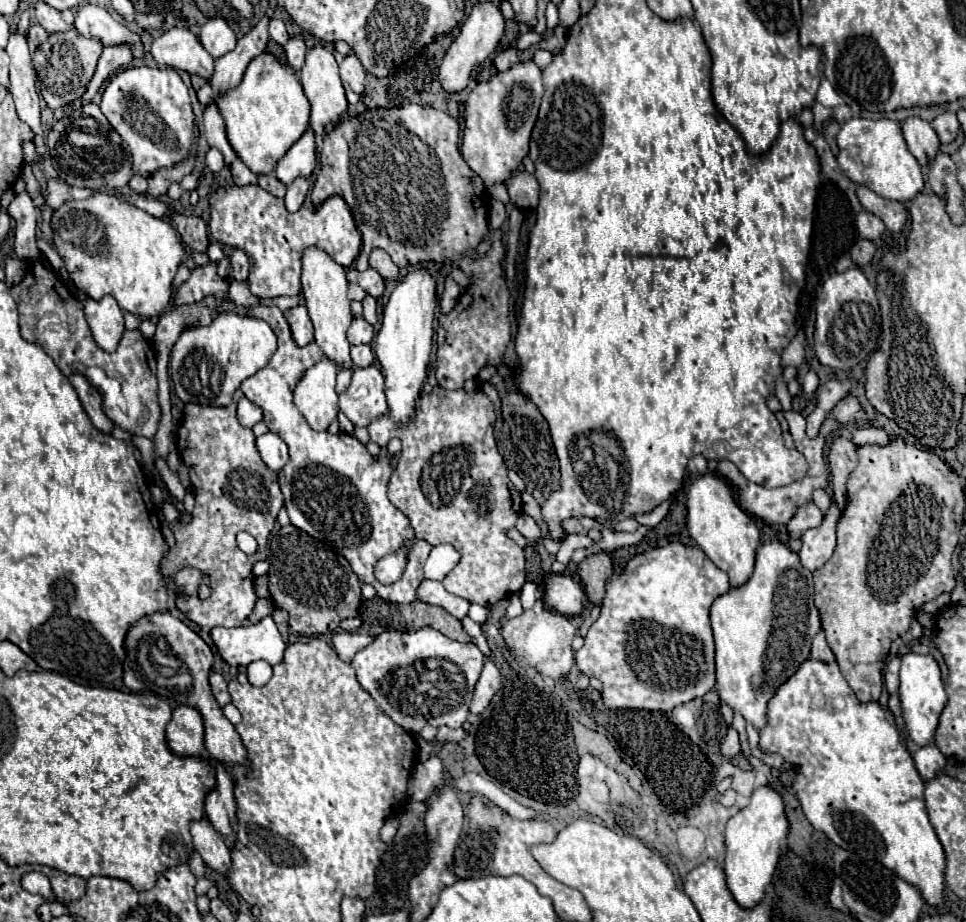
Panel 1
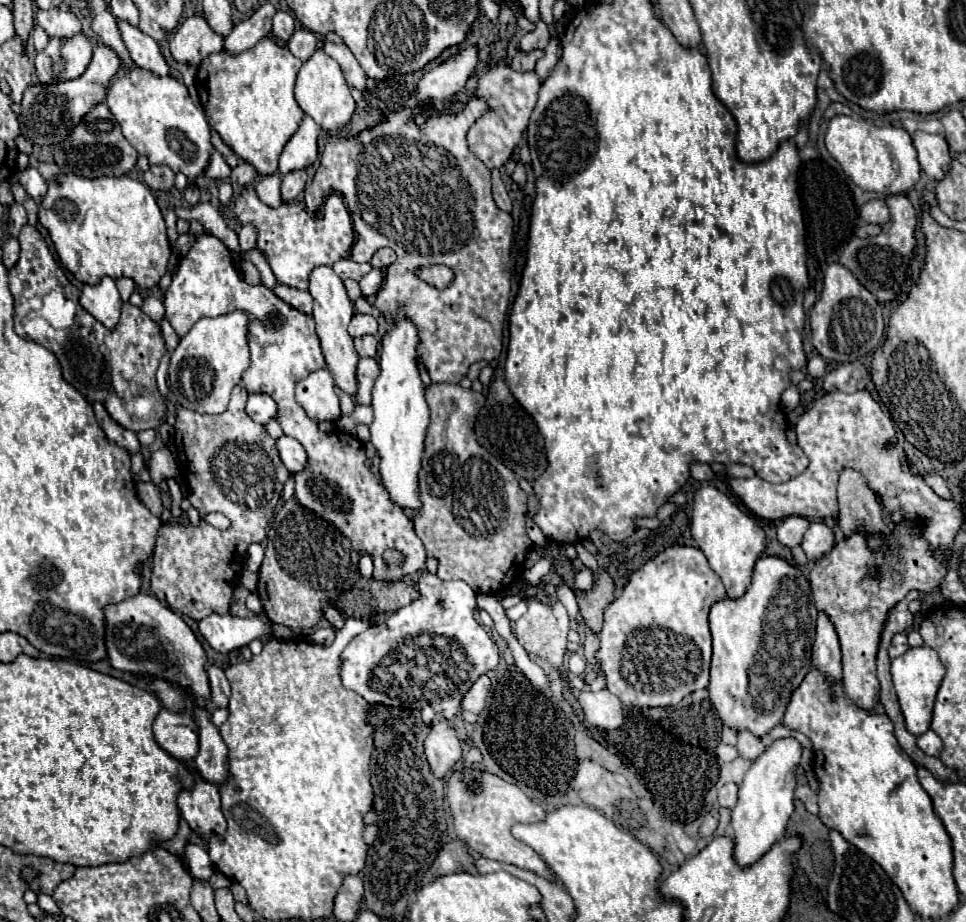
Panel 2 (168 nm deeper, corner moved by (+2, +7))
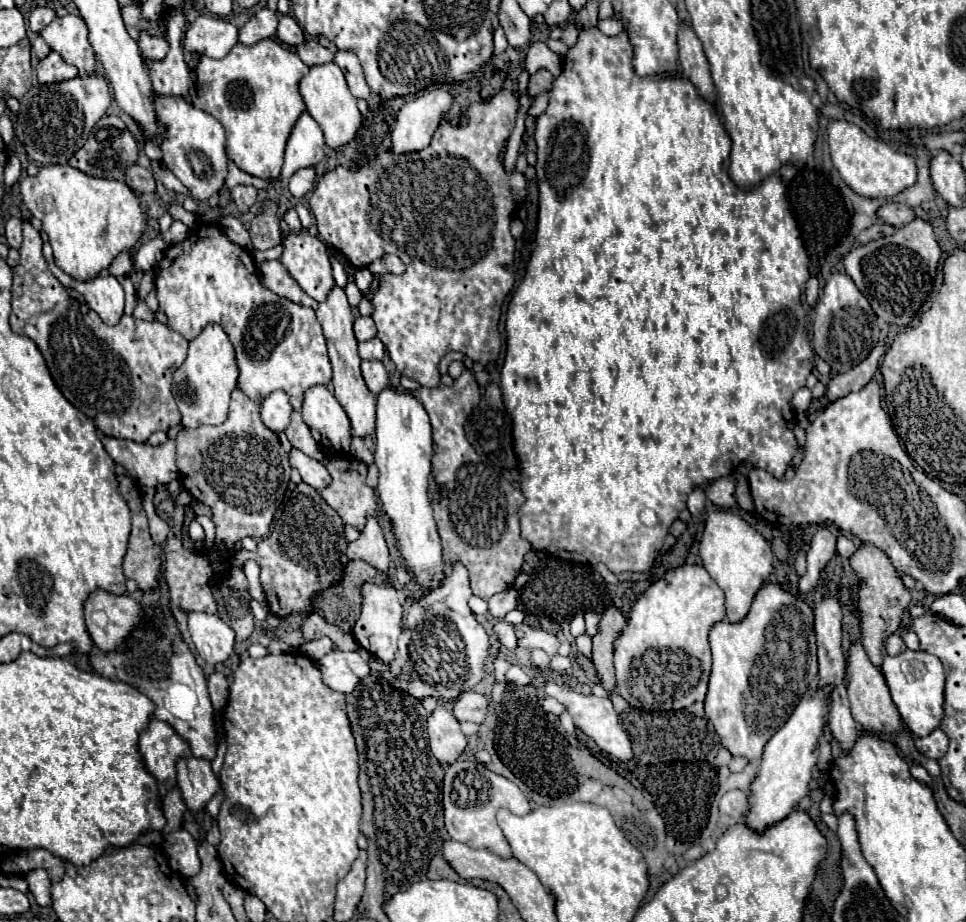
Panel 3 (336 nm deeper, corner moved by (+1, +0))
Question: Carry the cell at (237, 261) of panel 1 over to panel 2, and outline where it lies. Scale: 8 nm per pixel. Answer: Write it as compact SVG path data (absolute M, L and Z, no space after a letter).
M245 224L239 232L239 244L241 248L255 248L255 240L257 240L257 232L253 224Z

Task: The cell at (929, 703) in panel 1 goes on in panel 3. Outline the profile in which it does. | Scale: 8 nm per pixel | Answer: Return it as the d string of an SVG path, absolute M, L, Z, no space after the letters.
M904 651L896 657L886 657L882 665L882 673L890 687L890 695L894 705L900 711L900 717L908 731L914 737L930 735L944 717L944 667L938 657L926 651Z

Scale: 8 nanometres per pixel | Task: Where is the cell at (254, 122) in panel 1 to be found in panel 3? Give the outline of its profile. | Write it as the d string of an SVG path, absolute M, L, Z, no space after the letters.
M262 39L260 43L246 47L242 43L234 45L232 51L224 59L202 57L198 63L198 101L200 109L208 115L216 117L226 131L226 153L228 157L246 173L260 179L276 179L282 171L284 147L296 125L298 117L306 111L304 101L298 93L298 81L308 73L308 67L300 61L294 51L280 47L280 43L272 39Z

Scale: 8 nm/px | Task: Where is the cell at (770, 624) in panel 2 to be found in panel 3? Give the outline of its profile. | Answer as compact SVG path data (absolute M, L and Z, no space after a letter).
M764 583L756 593L748 615L740 623L724 619L712 625L710 647L712 673L706 695L706 715L720 735L722 747L726 747L732 755L744 755L750 761L758 761L768 739L788 721L818 675L814 611L806 601L802 601L802 597L790 593L780 583Z

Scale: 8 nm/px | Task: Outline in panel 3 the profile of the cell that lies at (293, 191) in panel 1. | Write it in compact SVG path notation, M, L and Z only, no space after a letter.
M300 169L300 171L296 171L292 177L290 177L290 183L288 183L288 189L290 189L290 193L294 195L294 197L304 197L312 187L314 187L314 177L316 177L316 173L314 173L314 169Z

